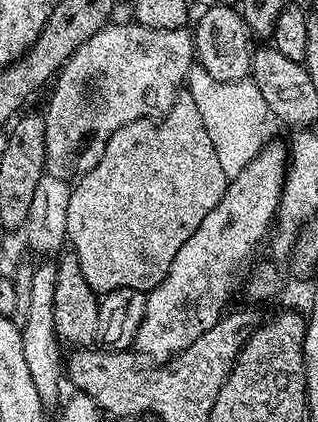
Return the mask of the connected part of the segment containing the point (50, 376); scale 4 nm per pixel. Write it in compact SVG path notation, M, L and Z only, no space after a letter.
M56 262L36 264L31 277L31 309L23 316L20 324L23 337L23 357L27 357L27 369L31 372L31 381L35 381L35 389L46 405L53 405L57 398L60 400L61 379L63 383L63 351L62 340L57 337L55 317L53 316L53 302L55 301L55 273Z

